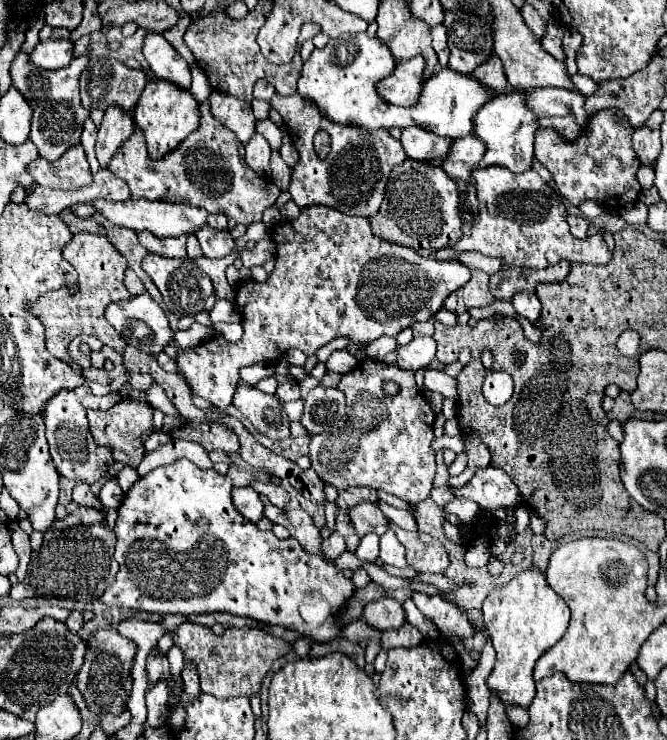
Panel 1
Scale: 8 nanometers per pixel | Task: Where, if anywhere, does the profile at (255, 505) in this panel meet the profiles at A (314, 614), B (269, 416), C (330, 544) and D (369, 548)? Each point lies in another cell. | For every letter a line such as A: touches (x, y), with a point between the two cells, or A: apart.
A: touches (238, 510)
B: apart
C: apart
D: apart

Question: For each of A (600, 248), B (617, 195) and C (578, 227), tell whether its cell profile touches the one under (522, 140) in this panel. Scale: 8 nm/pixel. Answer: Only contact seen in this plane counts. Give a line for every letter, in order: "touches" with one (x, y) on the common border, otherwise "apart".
A: touches (501, 166)
B: touches (534, 143)
C: apart

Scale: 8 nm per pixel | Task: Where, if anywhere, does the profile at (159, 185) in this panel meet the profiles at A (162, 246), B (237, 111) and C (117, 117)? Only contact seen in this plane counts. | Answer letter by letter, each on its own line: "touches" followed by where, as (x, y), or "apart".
A: apart
B: touches (224, 124)
C: touches (120, 148)

